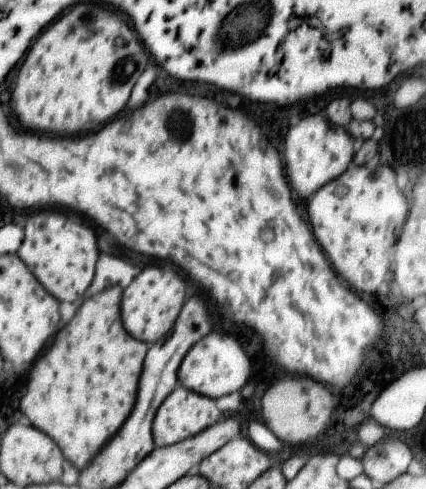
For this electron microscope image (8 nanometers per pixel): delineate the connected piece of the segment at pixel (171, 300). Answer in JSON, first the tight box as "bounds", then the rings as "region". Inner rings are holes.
{"bounds":[122,267,184,343],"region":[[[146,267],[138,273],[138,277],[122,291],[122,327],[134,339],[142,339],[144,343],[156,343],[160,337],[168,334],[178,311],[184,301],[184,281],[172,273],[158,267]]]}

